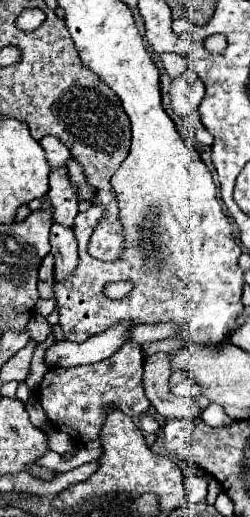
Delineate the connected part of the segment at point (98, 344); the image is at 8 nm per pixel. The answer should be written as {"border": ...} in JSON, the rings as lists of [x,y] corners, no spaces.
{"border":[[[115,324],[115,328],[107,328],[107,332],[85,342],[55,342],[45,350],[45,364],[71,368],[77,364],[93,364],[105,360],[115,354],[125,342],[129,342],[133,326],[135,324]]]}

